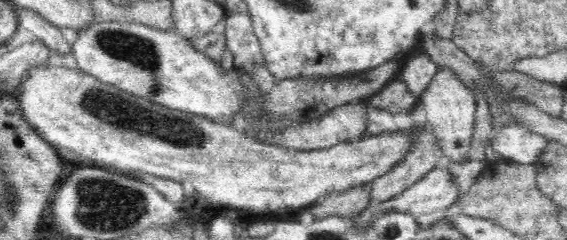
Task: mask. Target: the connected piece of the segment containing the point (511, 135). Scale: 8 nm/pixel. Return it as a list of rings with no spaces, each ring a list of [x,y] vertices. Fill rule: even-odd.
[[[509,123],[494,130],[489,143],[497,154],[519,164],[533,164],[547,148],[547,139],[544,136],[524,126],[519,127],[517,123]]]

